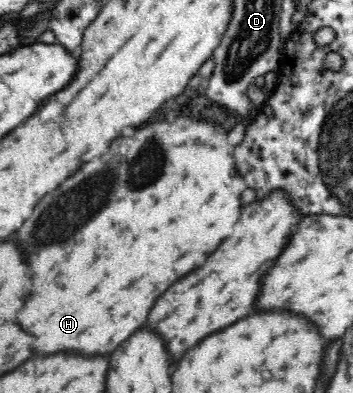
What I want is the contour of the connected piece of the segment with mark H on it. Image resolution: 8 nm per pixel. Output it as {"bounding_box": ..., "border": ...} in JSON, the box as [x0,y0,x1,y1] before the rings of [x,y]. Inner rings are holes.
{"bounding_box":[16,116,246,358],"border":[[[180,116],[174,122],[158,122],[140,128],[134,136],[130,138],[116,138],[114,144],[110,144],[108,152],[102,154],[100,158],[82,164],[82,168],[70,176],[60,188],[56,188],[50,196],[44,196],[38,206],[34,208],[34,214],[22,224],[22,228],[16,232],[18,246],[22,248],[22,254],[26,256],[26,266],[32,272],[32,286],[30,286],[30,298],[26,298],[24,310],[18,312],[18,322],[26,332],[30,332],[34,340],[34,354],[54,354],[54,352],[78,352],[88,358],[94,358],[98,354],[112,354],[118,344],[122,344],[130,334],[134,334],[146,320],[150,308],[154,306],[156,298],[166,292],[176,280],[184,278],[194,266],[202,266],[206,258],[212,254],[210,250],[216,250],[220,242],[232,234],[236,220],[240,218],[242,204],[240,194],[246,190],[246,184],[242,182],[236,162],[232,160],[232,146],[226,140],[226,134],[220,126],[210,124],[210,122],[198,122],[188,116]]]}

